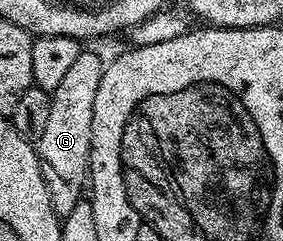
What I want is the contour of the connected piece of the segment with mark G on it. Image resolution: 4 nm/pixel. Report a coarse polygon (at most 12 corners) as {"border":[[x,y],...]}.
{"border":[[82,50],[35,142],[58,217],[83,198],[106,61]]}

